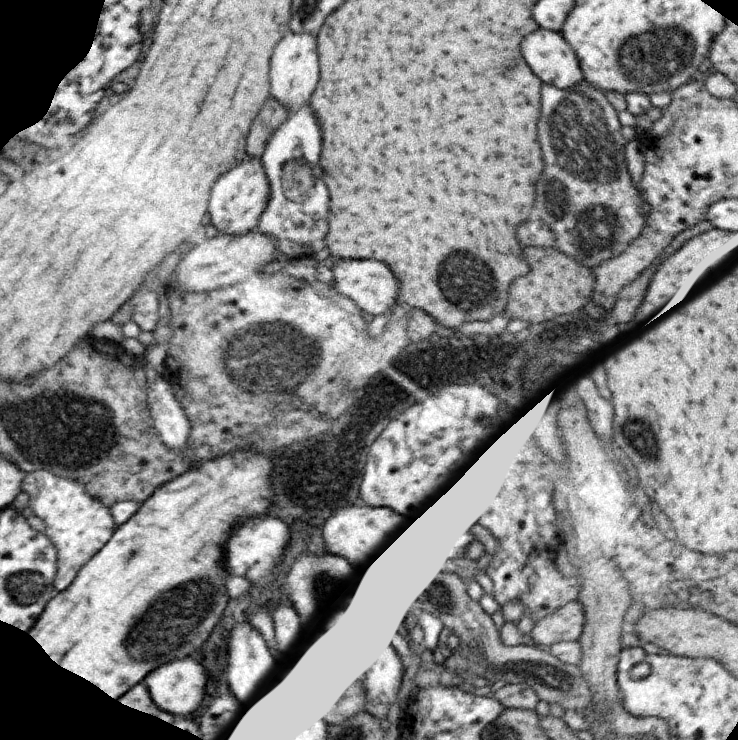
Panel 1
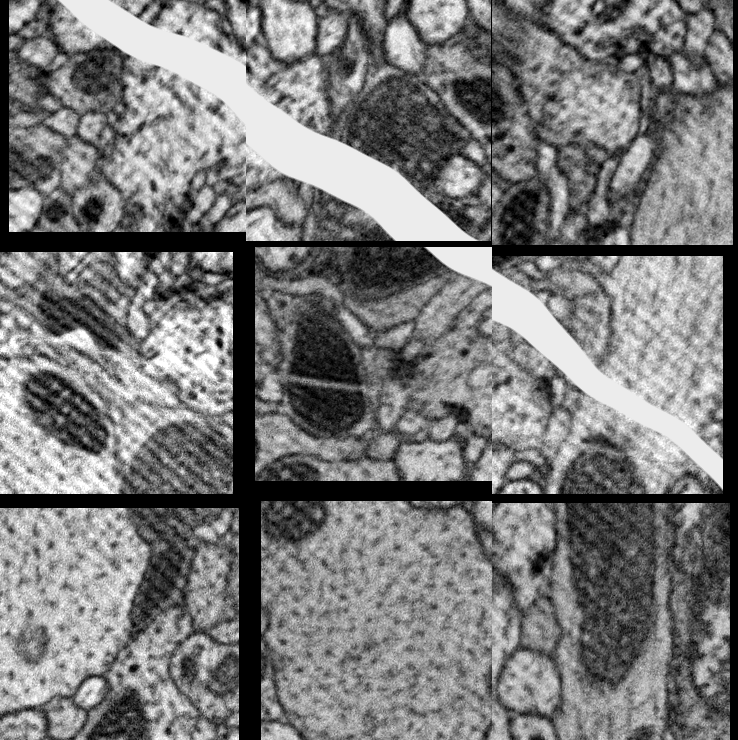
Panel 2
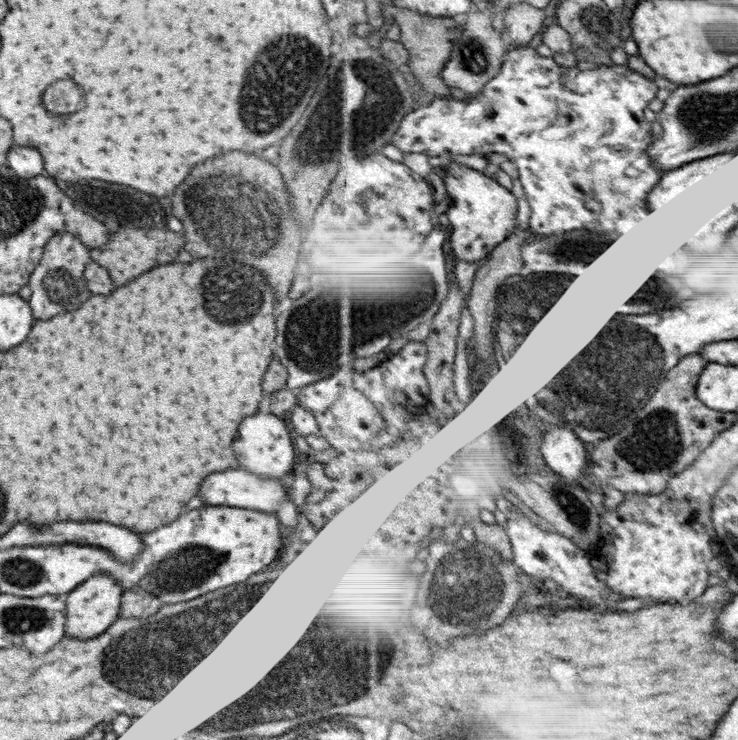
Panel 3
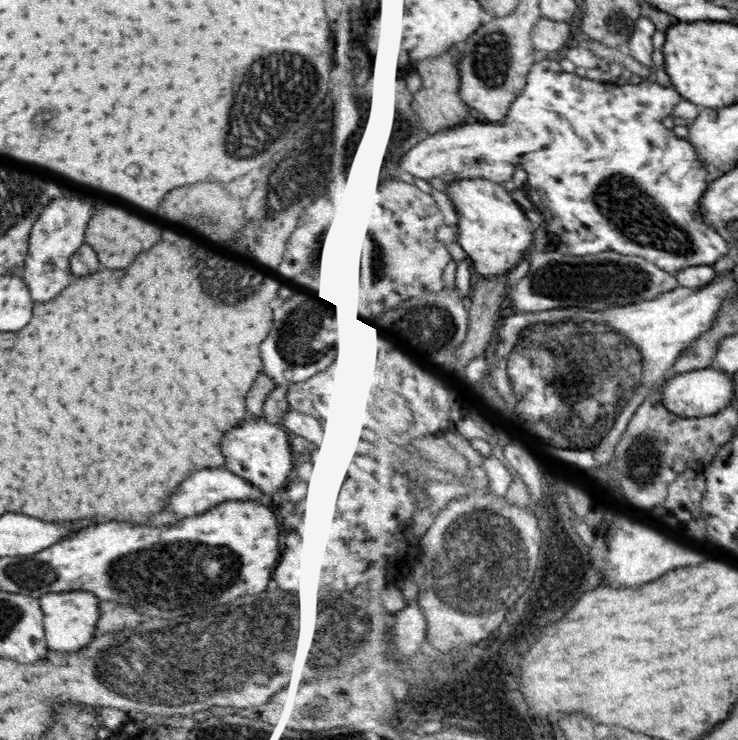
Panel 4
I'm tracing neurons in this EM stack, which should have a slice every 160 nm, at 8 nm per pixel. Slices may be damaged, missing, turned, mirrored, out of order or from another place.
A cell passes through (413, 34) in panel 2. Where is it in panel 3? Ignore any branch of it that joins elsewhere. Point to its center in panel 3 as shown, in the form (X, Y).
(737, 352)

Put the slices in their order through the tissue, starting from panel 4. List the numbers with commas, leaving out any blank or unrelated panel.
4, 3, 2, 1

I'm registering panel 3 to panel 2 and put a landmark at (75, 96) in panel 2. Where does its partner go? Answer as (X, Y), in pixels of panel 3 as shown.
(572, 21)

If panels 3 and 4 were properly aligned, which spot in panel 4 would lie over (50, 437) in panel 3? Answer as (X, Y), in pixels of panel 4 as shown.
(41, 435)

